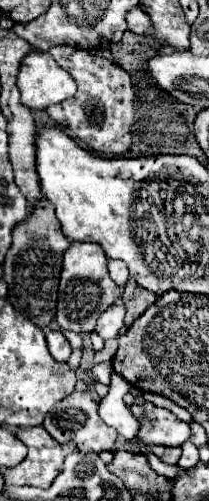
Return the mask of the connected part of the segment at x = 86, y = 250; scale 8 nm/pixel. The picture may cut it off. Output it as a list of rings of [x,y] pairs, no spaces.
[[[73,241],[69,245],[63,255],[63,271],[57,297],[57,323],[61,329],[75,333],[91,333],[99,315],[121,297],[121,287],[117,287],[107,273],[107,261],[109,259],[103,253],[101,245],[89,241]]]

